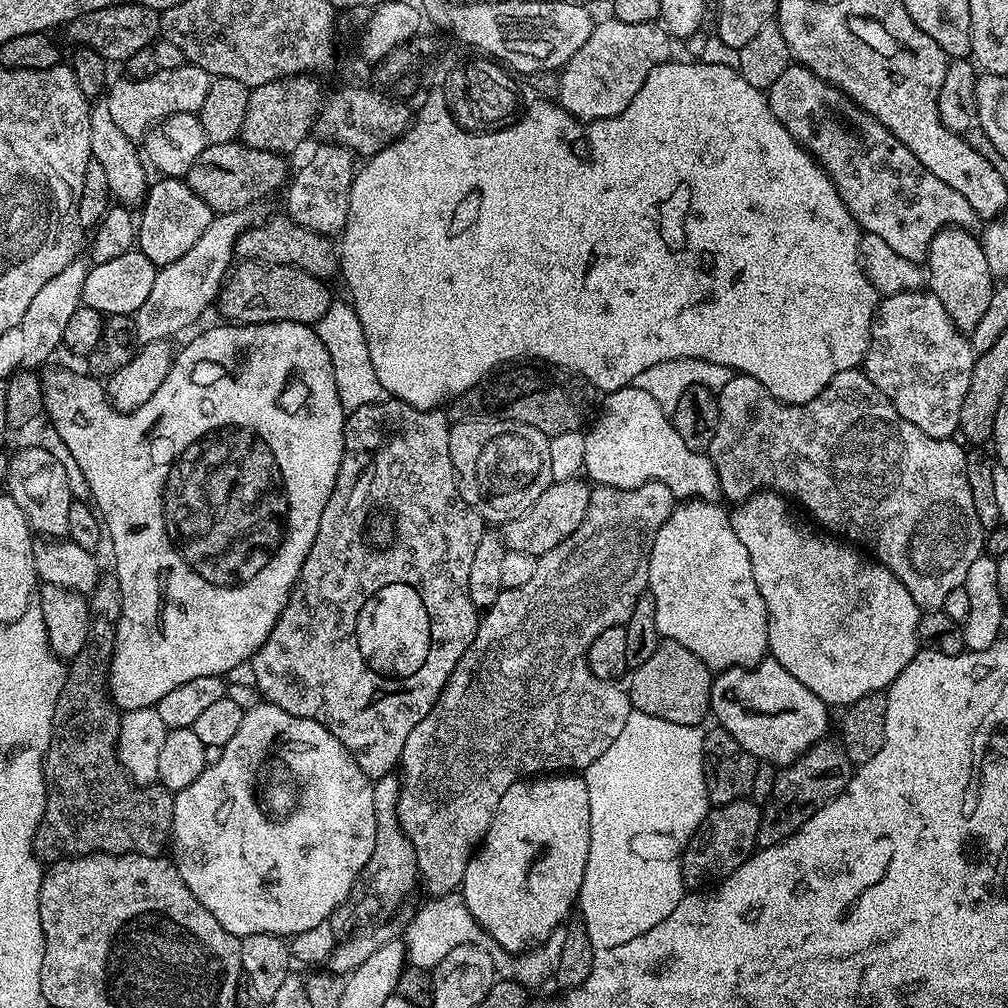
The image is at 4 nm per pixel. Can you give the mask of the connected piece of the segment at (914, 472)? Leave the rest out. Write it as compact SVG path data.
M860 368L842 370L838 374L834 374L825 388L813 400L805 404L783 404L781 400L774 399L768 393L766 386L762 386L762 382L758 382L758 378L734 374L730 378L730 382L726 382L726 386L722 386L718 390L718 403L720 413L716 423L716 433L714 442L710 442L707 454L717 468L718 482L724 500L743 502L761 490L778 492L792 502L797 500L817 520L815 523L821 529L867 550L880 561L882 566L889 568L894 574L894 578L898 578L898 582L902 582L902 586L906 586L906 590L910 590L910 598L914 598L914 602L921 610L943 609L947 595L953 590L963 588L966 574L970 571L974 558L978 558L984 552L984 537L986 535L985 528L978 522L978 514L974 510L974 498L970 494L969 484L966 483L968 452L963 443L955 444L957 441L952 438L939 440L930 438L930 434L922 434L922 430L918 430L918 426L914 426L914 422L906 422L906 418L902 418L902 414L898 414L898 410L894 410L892 403L882 395L878 386L874 386L874 382L870 382L870 378L865 376Z

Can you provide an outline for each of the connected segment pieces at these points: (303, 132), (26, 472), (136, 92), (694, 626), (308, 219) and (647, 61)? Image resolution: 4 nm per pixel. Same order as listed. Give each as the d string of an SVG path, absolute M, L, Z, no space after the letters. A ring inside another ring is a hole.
M312 74L287 76L251 89L246 102L246 118L242 118L239 139L254 150L270 150L289 154L313 131L326 91Z
M20 448L16 453L11 453L6 487L7 495L12 496L14 502L18 502L18 506L22 506L28 515L28 525L33 533L40 535L41 532L44 538L67 537L74 496L68 472L54 453L44 448Z
M185 63L178 70L155 72L150 78L129 80L121 78L106 92L106 102L110 106L110 118L118 125L118 130L134 142L144 137L162 120L169 120L174 114L183 112L199 113L202 102L206 102L206 90L210 90L213 77L197 64ZM112 88L112 89L111 89Z
M697 499L677 503L652 543L648 591L657 600L657 630L663 639L686 646L709 670L752 668L769 655L768 611L762 594L758 594L754 570L750 570L750 554L738 539L729 509L719 506L711 500Z
M321 143L319 147L320 149L297 172L295 169L287 185L286 215L298 222L298 226L306 226L306 230L314 230L323 236L336 238L343 233L346 226L352 179L356 176L358 164L355 164L357 161L353 152L349 148L343 148L341 144Z
M607 19L593 27L582 50L578 50L559 73L559 107L580 122L607 122L612 116L622 115L626 106L634 102L634 94L642 90L646 74L650 74L654 66L669 63L671 57L668 55L673 41L663 27Z

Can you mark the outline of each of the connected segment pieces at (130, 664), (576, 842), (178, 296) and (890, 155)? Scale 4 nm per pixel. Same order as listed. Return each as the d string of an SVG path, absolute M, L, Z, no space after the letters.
M285 320L270 322L269 324L224 322L221 325L221 328L213 330L212 340L200 340L197 342L196 364L184 364L181 368L179 365L178 370L173 370L170 374L166 374L166 382L162 382L162 386L158 386L158 390L154 390L152 397L146 402L142 402L142 406L138 406L138 410L133 412L120 412L117 410L112 405L111 400L108 399L105 385L99 379L89 378L85 375L82 377L82 382L80 382L78 404L76 404L74 416L72 418L60 418L60 429L54 433L55 439L61 440L64 443L65 450L72 455L72 460L76 463L77 470L84 475L84 480L88 483L88 492L92 495L90 497L91 503L94 505L95 511L106 529L107 539L108 536L112 539L112 556L116 559L114 574L118 578L118 586L122 594L122 610L120 611L120 620L116 623L116 649L114 650L114 658L108 675L108 693L111 694L112 701L114 701L116 707L124 712L155 706L164 695L170 694L170 690L174 690L174 686L182 686L182 682L190 682L190 678L223 677L230 670L234 670L234 666L247 664L251 661L252 655L260 649L262 642L266 642L270 630L274 630L274 626L290 598L294 582L300 577L302 562L306 558L306 554L310 554L310 546L314 546L314 538L318 534L318 522L322 522L322 510L326 510L326 502L330 498L338 478L338 470L344 453L344 421L346 413L342 402L338 398L338 386L334 382L334 366L330 366L330 354L326 354L326 346L322 346L322 338L318 338L315 327L311 324L299 324L298 322L286 322Z
M544 774L539 778L525 778L515 780L502 794L502 802L498 802L498 810L494 810L494 818L490 822L490 830L484 835L478 850L473 851L466 866L464 880L458 889L459 895L463 896L465 906L470 914L478 922L478 926L484 931L485 937L498 948L504 948L513 954L523 953L533 946L539 945L548 939L553 932L557 931L573 915L580 899L582 890L582 878L586 874L586 858L590 848L590 790L586 790L586 782L580 774Z
M244 209L215 215L194 246L190 246L177 262L165 264L157 271L150 297L134 314L132 328L139 343L145 345L150 341L173 338L190 327L211 303L215 303L235 257L236 240L254 222L252 214L249 209Z
M793 62L786 70L782 70L778 82L766 89L766 95L774 118L786 126L794 139L797 136L812 136L812 149L808 153L824 167L824 173L834 182L842 202L861 229L878 234L878 238L884 239L897 254L902 254L902 258L927 261L930 242L943 228L955 226L976 230L981 227L982 221L974 206L970 206L970 202L966 202L958 190L934 178L934 174L930 174L930 170L926 170L926 166L922 166L922 162L918 162L918 158L914 158L914 154L910 154L910 150L906 150L906 146L902 146L902 142L898 142L898 138L894 138L894 134L882 126L882 122L878 122L878 118L859 108L834 85L818 78L818 74Z

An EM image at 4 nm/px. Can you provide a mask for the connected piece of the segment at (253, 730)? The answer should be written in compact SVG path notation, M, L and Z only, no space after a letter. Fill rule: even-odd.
M259 702L247 709L242 718L242 726L238 726L234 738L226 742L222 748L222 758L218 762L207 765L186 790L174 795L174 818L172 819L172 838L170 841L170 859L175 864L178 874L182 874L182 882L190 886L190 894L222 922L230 934L241 938L250 934L274 934L291 938L302 930L310 930L313 926L325 923L331 912L350 894L351 887L359 876L366 862L371 858L375 844L375 812L373 781L358 766L355 755L349 752L326 726L314 722L310 718L298 718L286 714L278 706L267 702Z

